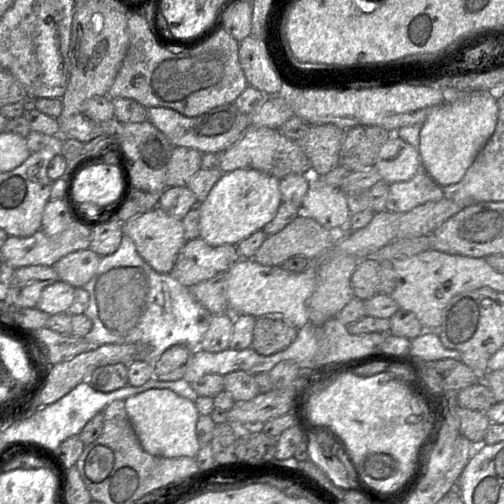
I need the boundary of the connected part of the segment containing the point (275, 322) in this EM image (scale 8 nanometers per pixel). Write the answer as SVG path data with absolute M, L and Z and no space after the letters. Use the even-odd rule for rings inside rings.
M280 315L256 317L251 347L269 356L289 347L297 334L298 328Z

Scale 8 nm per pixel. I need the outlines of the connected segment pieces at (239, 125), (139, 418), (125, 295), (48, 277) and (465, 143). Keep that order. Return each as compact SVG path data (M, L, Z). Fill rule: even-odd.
M234 104L218 106L195 117L187 117L165 107L147 108L148 121L157 127L174 147L189 147L201 153L221 154L236 143L250 127L250 116L239 111Z
M152 388L128 397L125 409L142 448L150 455L195 458L200 443L196 433L199 412L195 403L170 389Z
M123 234L120 246L111 255L102 256L93 277L83 287L89 294L85 315L93 325L85 339L92 347L103 344L142 343L148 346L147 361L155 363L173 345L185 345L192 350L199 344L210 324L210 314L192 295L190 288L180 284L170 273L155 271L139 255L132 239Z
M33 265L16 268L4 301L18 307L36 308L43 289L59 280L52 266Z
M495 90L474 91L449 104L436 106L421 126L419 154L422 168L440 186L459 182L493 135L498 104Z

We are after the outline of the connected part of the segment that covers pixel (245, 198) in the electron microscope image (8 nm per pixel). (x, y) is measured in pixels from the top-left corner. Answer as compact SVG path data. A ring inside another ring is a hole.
M255 169L222 173L206 199L199 202L200 238L211 246L237 245L262 230L276 215L282 202L279 179Z

